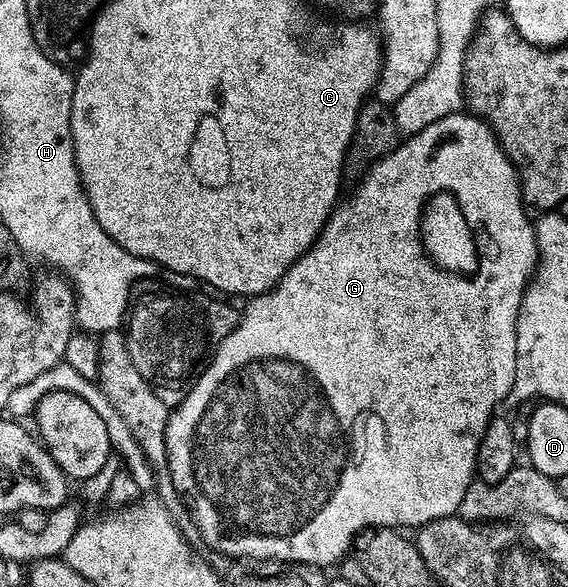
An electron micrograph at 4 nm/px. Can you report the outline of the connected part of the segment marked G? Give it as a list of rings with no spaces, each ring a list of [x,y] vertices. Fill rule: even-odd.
[[[471,112],[451,113],[438,123],[430,123],[430,127],[401,140],[393,153],[387,153],[381,161],[377,161],[363,177],[359,178],[357,185],[360,186],[357,187],[356,194],[353,197],[345,196],[333,209],[332,214],[328,217],[327,225],[320,232],[319,239],[314,242],[311,249],[299,257],[295,265],[289,267],[286,275],[282,275],[282,279],[271,291],[260,293],[245,304],[248,306],[245,307],[244,313],[242,309],[239,314],[238,324],[230,331],[230,335],[226,335],[226,339],[222,339],[222,343],[216,348],[216,352],[212,354],[207,366],[200,373],[192,392],[186,395],[186,399],[181,405],[175,406],[169,412],[166,423],[166,435],[168,436],[166,451],[168,452],[170,479],[176,481],[178,495],[183,497],[188,513],[194,519],[197,527],[200,528],[202,539],[206,539],[208,545],[213,546],[219,553],[225,553],[227,557],[235,558],[236,553],[264,553],[263,560],[265,562],[279,561],[306,565],[320,563],[316,561],[327,561],[328,564],[332,565],[335,561],[343,559],[344,552],[348,548],[349,550],[353,548],[357,537],[373,527],[397,531],[408,531],[404,529],[415,531],[421,525],[430,523],[434,519],[442,519],[455,514],[462,503],[464,489],[470,487],[470,483],[474,480],[478,443],[482,439],[489,421],[499,410],[496,408],[499,407],[500,400],[503,402],[507,398],[508,392],[512,390],[514,322],[518,319],[518,311],[522,307],[524,290],[528,288],[530,274],[536,267],[536,226],[530,223],[530,217],[528,221],[529,210],[524,208],[524,196],[520,193],[520,174],[514,171],[510,158],[505,157],[504,149],[500,146],[500,140],[496,138],[495,131],[481,117],[473,116]],[[444,189],[452,189],[452,193],[456,193],[456,197],[444,197]],[[420,221],[424,221],[424,229],[428,229],[428,225],[432,225],[432,233],[440,233],[440,237],[444,237],[444,241],[448,241],[448,253],[464,253],[464,257],[468,257],[468,265],[452,265],[452,273],[440,273],[440,265],[432,265],[432,261],[425,259],[424,250],[416,239],[420,233]]]

